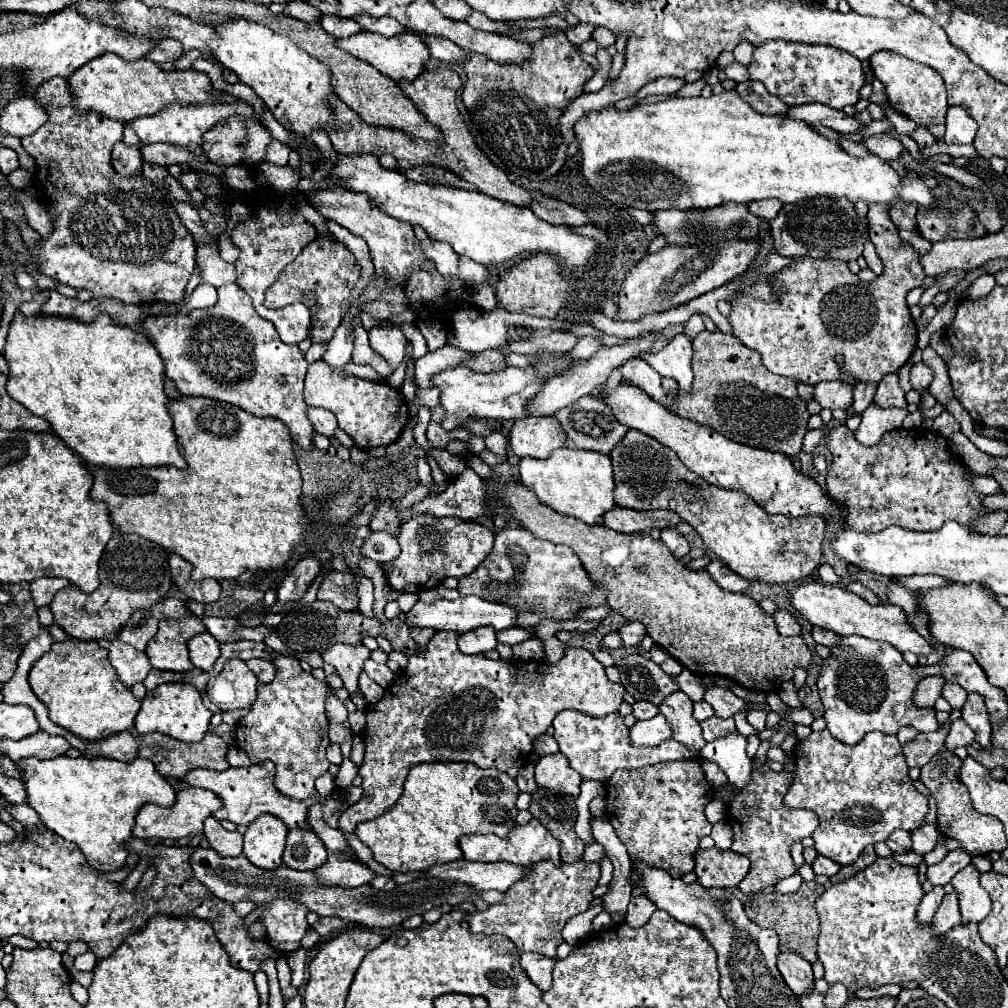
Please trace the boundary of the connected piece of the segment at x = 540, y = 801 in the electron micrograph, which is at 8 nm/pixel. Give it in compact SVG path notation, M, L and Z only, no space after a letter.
M538 787L532 793L528 811L560 841L562 863L574 863L582 859L586 845L574 831L574 823L576 823L574 797L550 795L548 789Z

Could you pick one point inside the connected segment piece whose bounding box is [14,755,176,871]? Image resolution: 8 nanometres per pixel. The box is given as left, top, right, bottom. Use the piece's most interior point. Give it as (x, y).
(92, 802)

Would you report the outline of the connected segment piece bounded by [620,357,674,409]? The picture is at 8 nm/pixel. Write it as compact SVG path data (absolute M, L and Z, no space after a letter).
M636 357L636 359L628 359L628 363L624 363L620 367L622 371L622 379L626 383L632 383L640 389L644 389L652 399L656 399L658 403L662 403L664 407L672 409L672 401L674 401L674 395L666 395L660 387L660 375L642 359L642 357Z

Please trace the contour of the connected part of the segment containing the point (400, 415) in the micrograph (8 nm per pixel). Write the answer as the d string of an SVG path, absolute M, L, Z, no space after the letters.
M316 361L308 367L304 381L304 399L310 407L330 409L342 431L346 431L360 449L370 449L378 445L390 445L398 441L404 425L408 423L408 405L398 389L390 385L360 379L354 375L346 375L344 369L328 367L324 361Z

